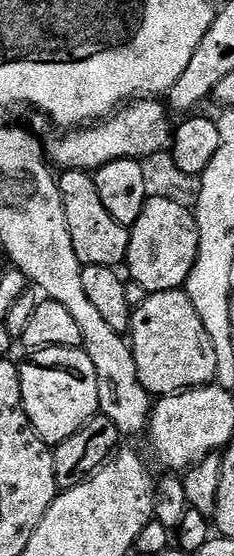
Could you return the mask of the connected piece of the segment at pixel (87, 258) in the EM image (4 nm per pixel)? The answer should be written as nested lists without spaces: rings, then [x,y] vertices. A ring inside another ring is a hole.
[[[68,169],[58,174],[57,180],[61,199],[65,203],[65,219],[69,223],[69,236],[73,238],[73,251],[77,251],[77,259],[80,263],[83,266],[96,265],[110,269],[122,266],[127,260],[131,231],[128,226],[117,223],[117,219],[113,219],[113,215],[109,215],[109,211],[105,211],[105,207],[101,203],[101,195],[97,195],[97,183],[94,176],[82,169]]]

